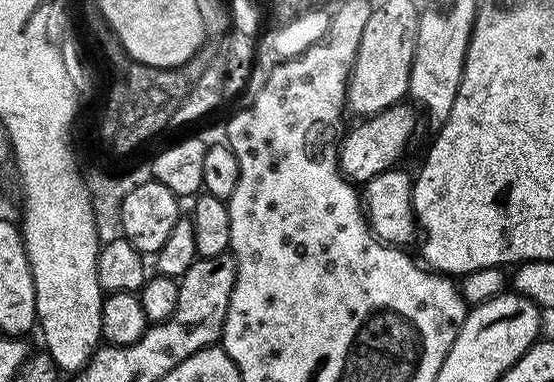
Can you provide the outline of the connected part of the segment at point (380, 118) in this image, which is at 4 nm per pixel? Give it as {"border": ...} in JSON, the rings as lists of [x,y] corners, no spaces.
{"border":[[[407,103],[390,105],[372,113],[351,134],[342,138],[339,145],[339,171],[352,183],[366,183],[374,179],[378,173],[398,166],[399,156],[407,149],[411,136],[415,133],[415,113]]]}

